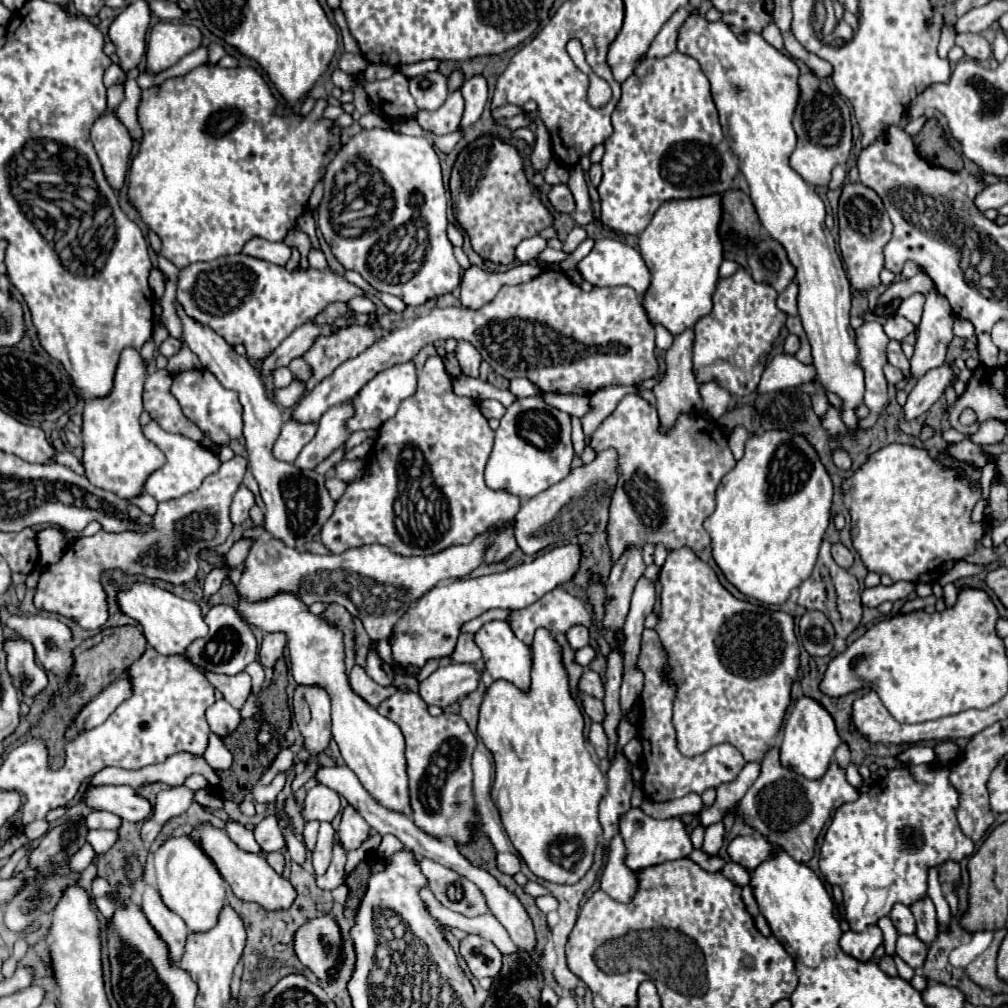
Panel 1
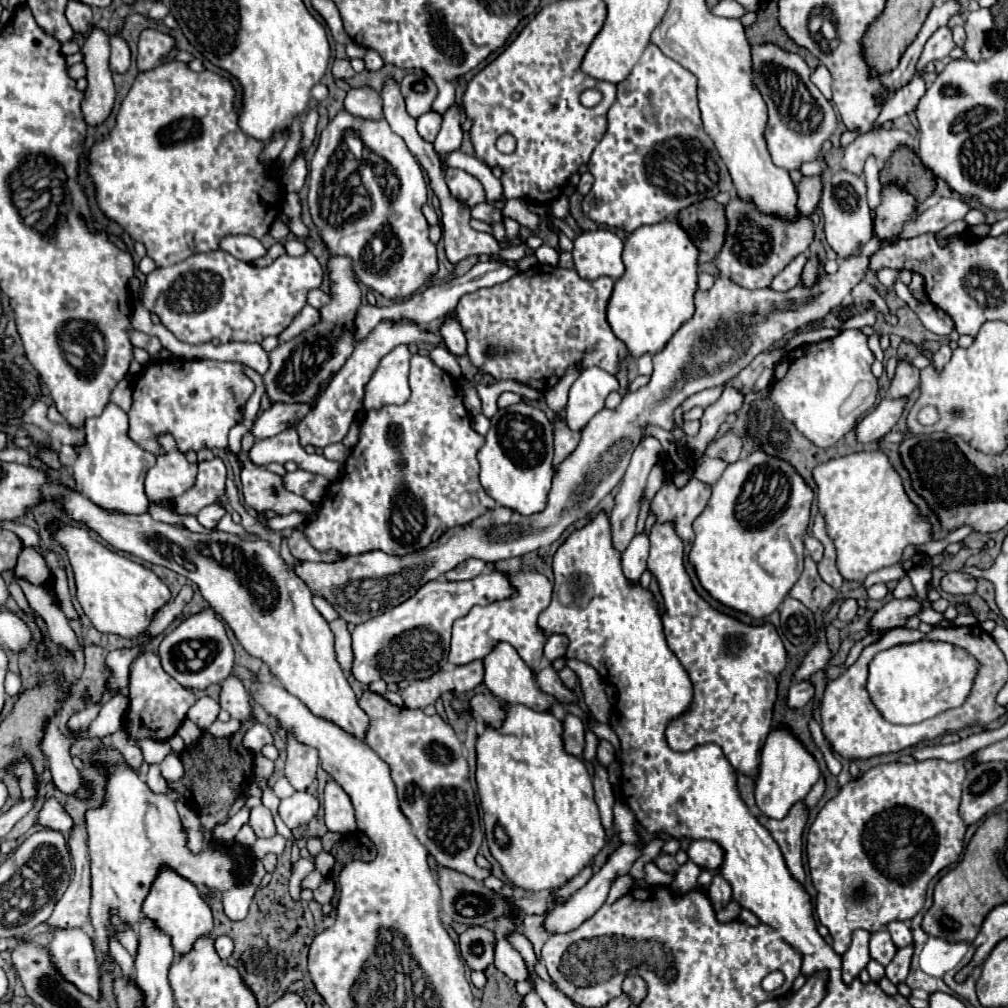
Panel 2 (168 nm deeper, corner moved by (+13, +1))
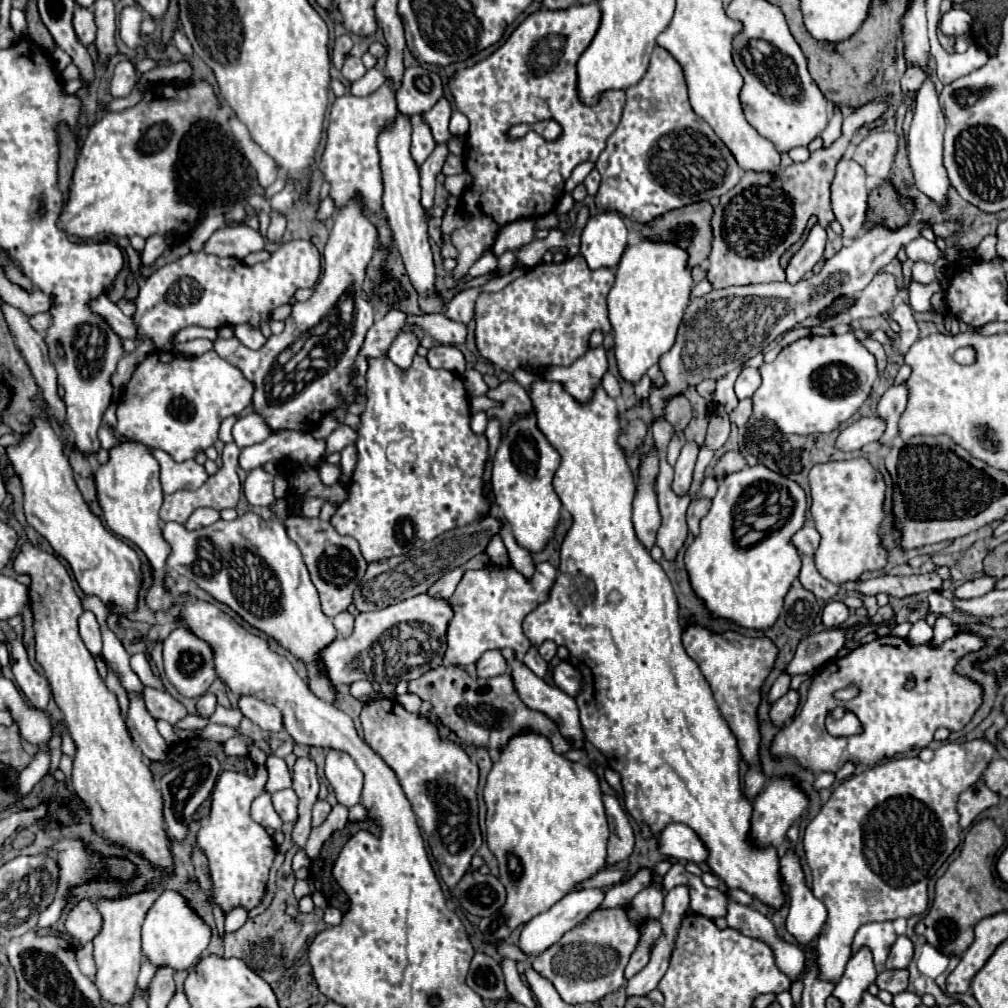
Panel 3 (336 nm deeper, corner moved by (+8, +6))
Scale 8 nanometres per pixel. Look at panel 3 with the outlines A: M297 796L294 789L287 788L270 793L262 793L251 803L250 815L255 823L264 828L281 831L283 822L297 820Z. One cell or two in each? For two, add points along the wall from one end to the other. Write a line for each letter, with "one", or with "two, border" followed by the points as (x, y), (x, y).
A: two, border (271, 795), (273, 809), (283, 821)

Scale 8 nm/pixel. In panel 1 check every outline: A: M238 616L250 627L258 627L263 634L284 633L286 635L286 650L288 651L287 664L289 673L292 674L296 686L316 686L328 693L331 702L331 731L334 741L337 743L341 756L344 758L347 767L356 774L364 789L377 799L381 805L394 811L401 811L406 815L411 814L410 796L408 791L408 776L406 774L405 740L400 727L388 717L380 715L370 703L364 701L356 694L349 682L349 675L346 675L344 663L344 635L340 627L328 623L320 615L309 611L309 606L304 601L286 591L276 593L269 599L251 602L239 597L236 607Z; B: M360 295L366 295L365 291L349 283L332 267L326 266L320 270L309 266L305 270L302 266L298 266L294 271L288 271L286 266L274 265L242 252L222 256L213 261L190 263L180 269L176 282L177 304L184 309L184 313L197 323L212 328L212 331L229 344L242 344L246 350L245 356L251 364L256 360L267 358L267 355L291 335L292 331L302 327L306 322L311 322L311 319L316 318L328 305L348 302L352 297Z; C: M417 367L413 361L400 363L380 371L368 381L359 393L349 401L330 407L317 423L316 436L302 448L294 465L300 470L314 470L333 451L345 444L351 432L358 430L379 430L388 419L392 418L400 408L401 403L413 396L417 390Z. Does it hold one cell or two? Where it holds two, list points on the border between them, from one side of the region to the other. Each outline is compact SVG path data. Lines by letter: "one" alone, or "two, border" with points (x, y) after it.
A: one
B: one
C: two, border (352, 399), (354, 411), (347, 421), (347, 427), (351, 431)

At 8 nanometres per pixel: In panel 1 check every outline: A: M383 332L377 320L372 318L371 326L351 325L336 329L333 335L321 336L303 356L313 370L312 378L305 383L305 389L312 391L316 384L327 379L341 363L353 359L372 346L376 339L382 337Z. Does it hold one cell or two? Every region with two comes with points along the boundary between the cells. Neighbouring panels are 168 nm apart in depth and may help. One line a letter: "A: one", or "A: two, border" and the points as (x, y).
A: one

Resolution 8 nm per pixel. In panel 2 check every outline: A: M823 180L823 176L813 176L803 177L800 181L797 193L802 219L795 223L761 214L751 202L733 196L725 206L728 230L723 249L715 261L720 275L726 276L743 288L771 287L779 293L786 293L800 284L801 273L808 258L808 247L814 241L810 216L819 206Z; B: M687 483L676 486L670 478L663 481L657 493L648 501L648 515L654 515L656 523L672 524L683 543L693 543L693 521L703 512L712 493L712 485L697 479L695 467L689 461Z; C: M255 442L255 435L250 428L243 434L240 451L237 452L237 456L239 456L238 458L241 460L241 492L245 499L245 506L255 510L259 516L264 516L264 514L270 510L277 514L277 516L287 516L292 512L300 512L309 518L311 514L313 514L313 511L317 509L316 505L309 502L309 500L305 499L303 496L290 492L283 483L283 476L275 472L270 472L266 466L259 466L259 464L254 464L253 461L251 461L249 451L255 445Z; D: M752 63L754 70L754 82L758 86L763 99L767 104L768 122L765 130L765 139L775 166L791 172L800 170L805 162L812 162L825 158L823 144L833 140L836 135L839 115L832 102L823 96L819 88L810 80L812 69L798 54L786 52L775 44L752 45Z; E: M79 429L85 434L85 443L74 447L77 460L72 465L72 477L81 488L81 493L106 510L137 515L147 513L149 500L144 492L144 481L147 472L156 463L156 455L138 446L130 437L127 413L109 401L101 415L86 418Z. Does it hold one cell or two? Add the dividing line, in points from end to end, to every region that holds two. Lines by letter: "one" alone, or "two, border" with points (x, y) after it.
A: two, border (806, 253), (799, 253), (771, 281), (770, 286)
B: one
C: one
D: one
E: one

